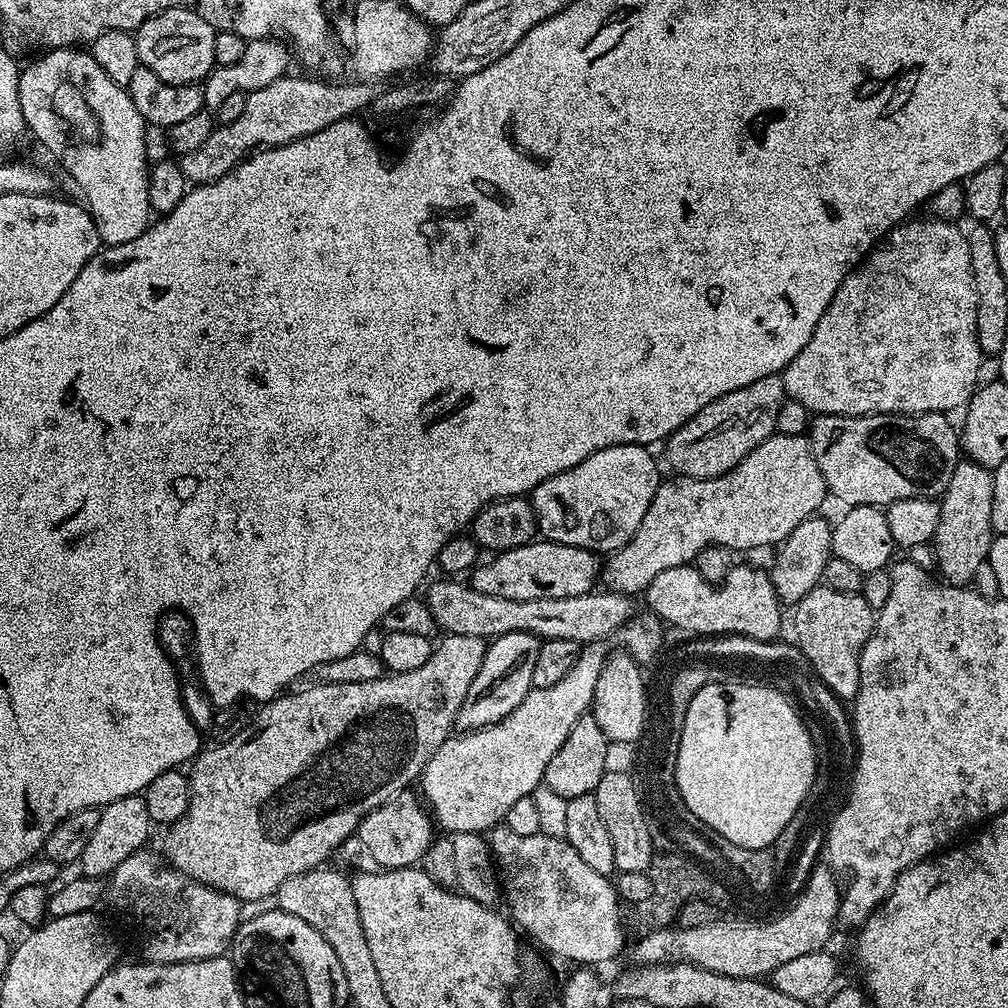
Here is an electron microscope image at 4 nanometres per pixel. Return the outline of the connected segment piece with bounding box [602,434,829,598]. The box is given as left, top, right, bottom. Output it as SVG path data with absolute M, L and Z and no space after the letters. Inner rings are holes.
M773 434L750 450L738 466L709 480L679 474L671 478L661 479L634 538L607 557L602 568L607 591L639 597L662 570L692 564L707 544L726 546L737 553L779 546L806 518L821 511L824 496L829 495L807 435Z

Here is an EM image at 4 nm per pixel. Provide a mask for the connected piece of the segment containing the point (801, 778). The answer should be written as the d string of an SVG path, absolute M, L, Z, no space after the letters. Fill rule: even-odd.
M715 682L702 686L694 698L690 701L689 709L686 710L684 725L682 726L680 745L677 748L676 784L689 807L690 814L696 815L708 827L718 830L722 838L730 838L737 846L746 846L761 850L770 847L776 838L786 829L787 823L794 818L795 812L802 806L816 776L815 746L812 744L809 725L804 724L802 717L796 713L796 708L787 700L783 691L777 691L774 687L762 684L749 684L741 682Z

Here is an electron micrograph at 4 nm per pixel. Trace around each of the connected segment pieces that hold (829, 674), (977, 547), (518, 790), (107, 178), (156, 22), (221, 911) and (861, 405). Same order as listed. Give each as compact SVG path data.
M823 586L812 588L810 594L795 601L794 608L796 608L796 617L792 620L792 632L796 635L794 644L804 657L807 667L811 671L813 668L817 672L819 682L841 701L855 701L860 685L860 655L876 624L876 612L861 594L838 594L838 590L830 590Z
M961 458L954 466L950 486L939 497L940 517L934 537L936 564L945 581L953 586L968 586L985 567L994 535L990 510L994 506L994 478L978 462Z
M600 642L583 645L580 657L562 682L554 682L549 688L533 688L502 722L475 732L453 734L434 750L418 777L418 792L433 821L439 827L441 824L445 833L487 833L503 821L518 798L532 795L543 781L550 758L558 754L566 734L574 730L574 722L592 707L594 686L598 686L598 674L602 674L606 659L604 647Z
M79 47L53 48L37 55L29 68L20 74L19 106L24 115L27 131L40 139L44 148L56 155L56 160L72 175L80 187L83 203L100 235L101 245L134 242L150 226L147 200L147 182L150 169L148 148L144 145L146 125L142 114L134 106L127 87L110 82L106 70L94 62L91 51Z
M171 8L154 14L142 22L134 35L138 58L143 67L154 70L162 82L171 84L200 84L217 67L214 58L216 29L192 8Z
M141 850L126 858L126 862L119 864L106 880L107 903L112 903L132 923L132 928L140 939L140 952L144 955L141 957L150 964L181 964L225 955L231 949L232 940L242 923L241 901L182 874L157 853L156 857L148 851Z
M909 219L901 222L873 247L864 257L862 263L848 273L848 277L838 286L830 306L818 318L818 326L814 326L814 334L810 334L810 342L798 350L798 354L789 362L782 373L784 394L787 399L802 402L809 413L822 416L875 416L877 414L923 414L925 412L943 412L963 409L976 393L981 383L980 360L982 353L976 337L976 287L974 274L970 266L970 246L965 229L959 223L950 220Z

